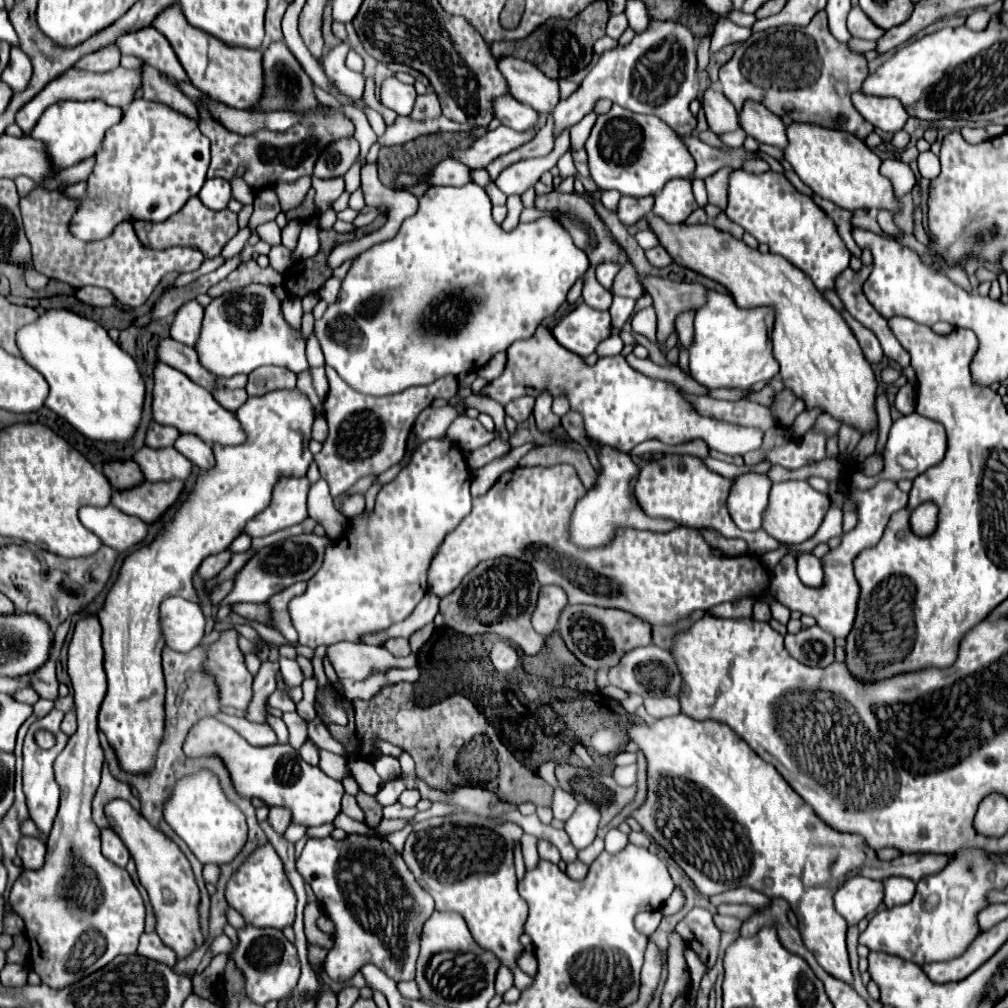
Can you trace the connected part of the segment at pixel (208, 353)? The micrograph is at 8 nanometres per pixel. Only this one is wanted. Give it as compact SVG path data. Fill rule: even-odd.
M252 283L224 293L206 307L200 339L196 343L200 363L218 377L252 373L262 365L280 365L294 373L308 369L306 341L300 329L292 329L282 315L280 299L272 285Z

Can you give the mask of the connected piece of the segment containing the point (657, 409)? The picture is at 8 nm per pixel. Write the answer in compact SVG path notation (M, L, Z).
M538 325L530 339L516 341L506 351L504 373L496 381L484 385L478 395L490 397L504 407L512 399L524 395L518 393L522 387L530 387L538 393L548 391L552 397L566 395L570 407L576 407L582 415L586 435L602 445L616 447L618 451L630 451L646 439L658 439L666 445L702 439L714 451L726 455L744 455L760 449L764 443L764 433L756 427L744 427L700 415L696 407L682 395L678 385L652 379L632 369L622 355L602 357L596 365L588 365L576 353L564 349L544 325Z

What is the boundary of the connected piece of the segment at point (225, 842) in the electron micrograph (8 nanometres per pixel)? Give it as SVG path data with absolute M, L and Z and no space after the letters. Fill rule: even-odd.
M202 769L180 777L172 787L170 797L164 801L162 813L164 821L190 847L202 865L228 863L246 843L246 817L238 805L226 797L214 771Z

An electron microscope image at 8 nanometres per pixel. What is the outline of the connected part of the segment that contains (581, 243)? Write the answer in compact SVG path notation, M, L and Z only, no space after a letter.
M550 191L550 193L544 193L544 195L536 195L536 203L534 207L538 211L546 211L552 215L552 219L556 219L568 233L570 237L574 239L574 245L580 247L582 251L586 251L588 259L590 259L590 265L598 267L602 263L616 263L620 269L630 261L626 251L622 251L622 247L614 241L614 237L608 233L604 221L600 219L600 215L594 211L594 207L578 197L576 193L560 193L560 191Z

